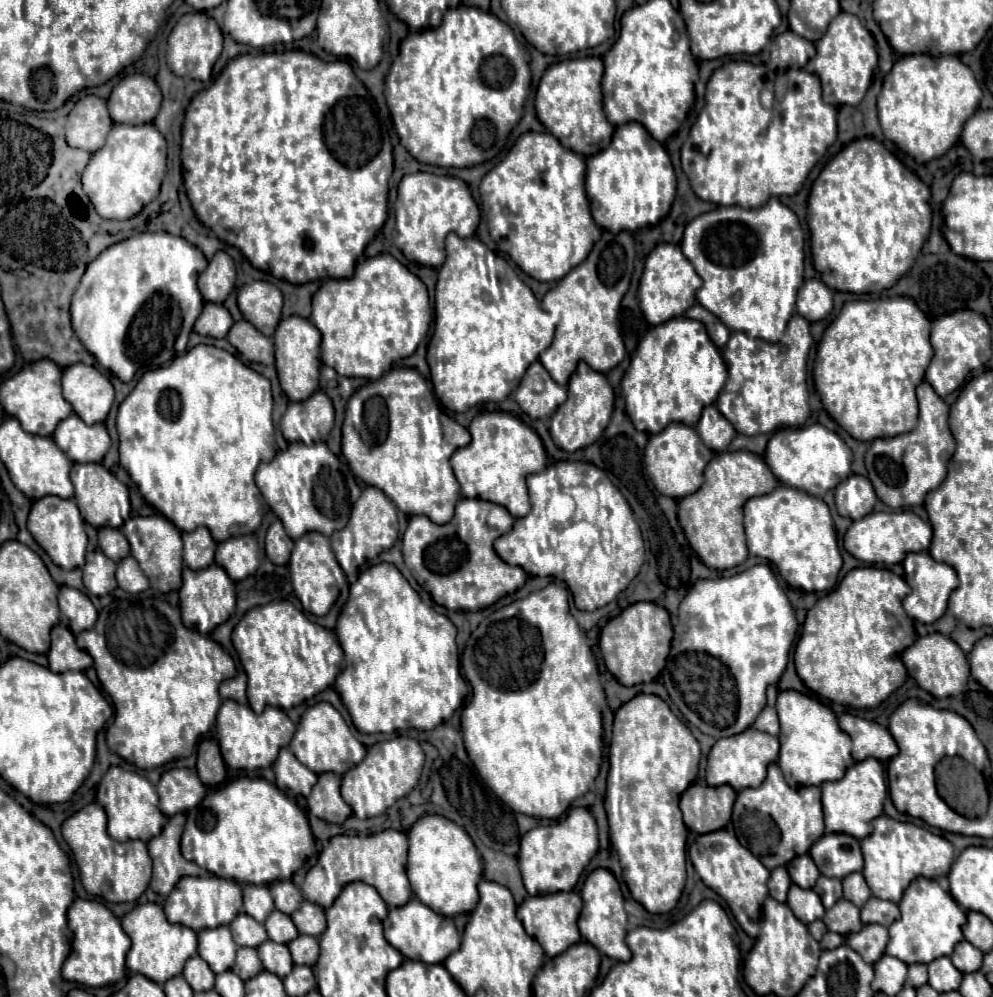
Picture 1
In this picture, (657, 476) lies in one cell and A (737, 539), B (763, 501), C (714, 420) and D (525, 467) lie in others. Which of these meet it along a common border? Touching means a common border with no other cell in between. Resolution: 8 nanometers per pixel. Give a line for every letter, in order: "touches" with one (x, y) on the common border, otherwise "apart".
A: touches (703, 480)
B: apart
C: touches (702, 441)
D: apart

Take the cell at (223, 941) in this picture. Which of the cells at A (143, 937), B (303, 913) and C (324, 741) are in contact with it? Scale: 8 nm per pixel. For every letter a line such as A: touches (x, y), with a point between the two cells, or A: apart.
A: touches (197, 942)
B: apart
C: apart

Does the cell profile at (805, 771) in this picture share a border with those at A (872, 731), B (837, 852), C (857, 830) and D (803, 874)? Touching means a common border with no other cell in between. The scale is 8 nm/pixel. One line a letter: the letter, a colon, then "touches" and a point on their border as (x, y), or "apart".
A: touches (849, 737)
B: apart
C: touches (839, 778)
D: apart

